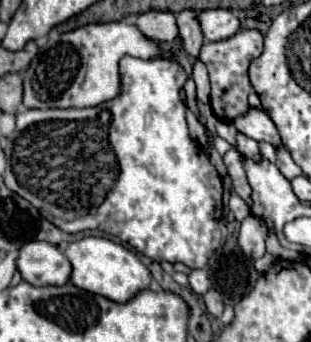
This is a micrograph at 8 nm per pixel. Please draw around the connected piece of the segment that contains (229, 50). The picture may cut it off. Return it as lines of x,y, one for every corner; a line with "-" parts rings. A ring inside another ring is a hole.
238,30
234,36
218,42
204,42
200,50
200,60
206,64
210,74
210,104
218,118
234,120
236,116
248,110
248,94
250,94
250,80
248,80
248,66
250,62
260,56
264,36
258,30

